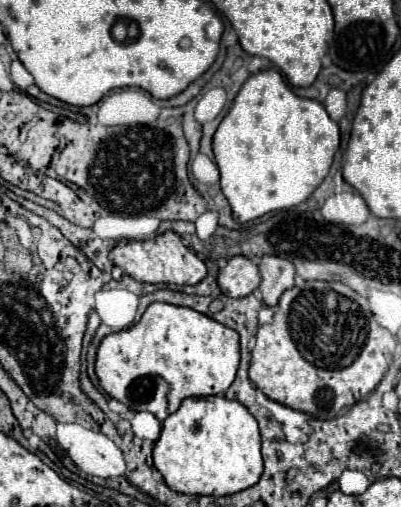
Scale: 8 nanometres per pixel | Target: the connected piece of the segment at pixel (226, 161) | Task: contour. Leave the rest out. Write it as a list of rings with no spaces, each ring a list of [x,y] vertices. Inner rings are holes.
[[[263,70],[249,76],[235,96],[229,114],[221,120],[217,132],[213,134],[213,154],[221,172],[221,192],[229,200],[233,218],[239,224],[251,222],[267,212],[285,210],[305,202],[327,176],[337,150],[337,122],[329,118],[321,102],[293,94],[277,70]]]

